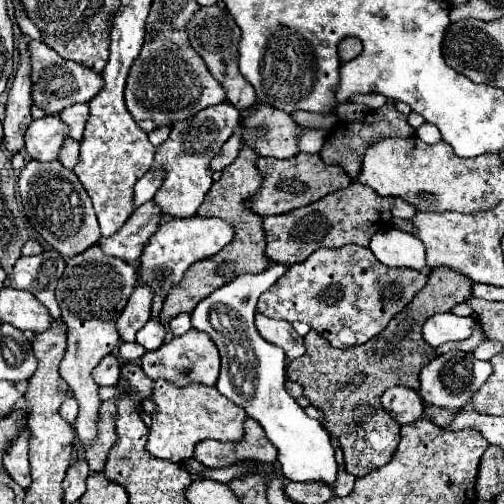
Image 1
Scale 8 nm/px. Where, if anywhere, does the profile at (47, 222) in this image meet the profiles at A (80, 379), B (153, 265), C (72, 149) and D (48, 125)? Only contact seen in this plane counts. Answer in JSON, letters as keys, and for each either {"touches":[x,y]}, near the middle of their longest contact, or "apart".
{"A":{"touches":[82,251]},"B":"apart","C":{"touches":[64,166]},"D":{"touches":[44,161]}}

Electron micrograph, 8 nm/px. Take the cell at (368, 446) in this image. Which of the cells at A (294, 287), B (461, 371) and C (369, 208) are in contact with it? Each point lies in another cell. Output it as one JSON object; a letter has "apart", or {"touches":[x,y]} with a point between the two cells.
{"A":{"touches":[379,332]},"B":{"touches":[420,371]},"C":"apart"}

